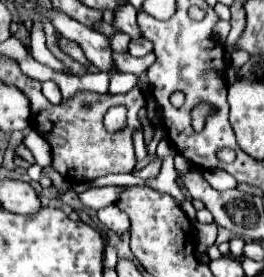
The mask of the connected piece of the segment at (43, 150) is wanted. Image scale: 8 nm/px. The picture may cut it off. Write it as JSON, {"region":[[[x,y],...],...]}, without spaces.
{"region":[[[32,130],[28,136],[25,137],[24,144],[31,151],[35,163],[42,168],[51,165],[51,153],[49,153],[50,146],[36,130]]]}

